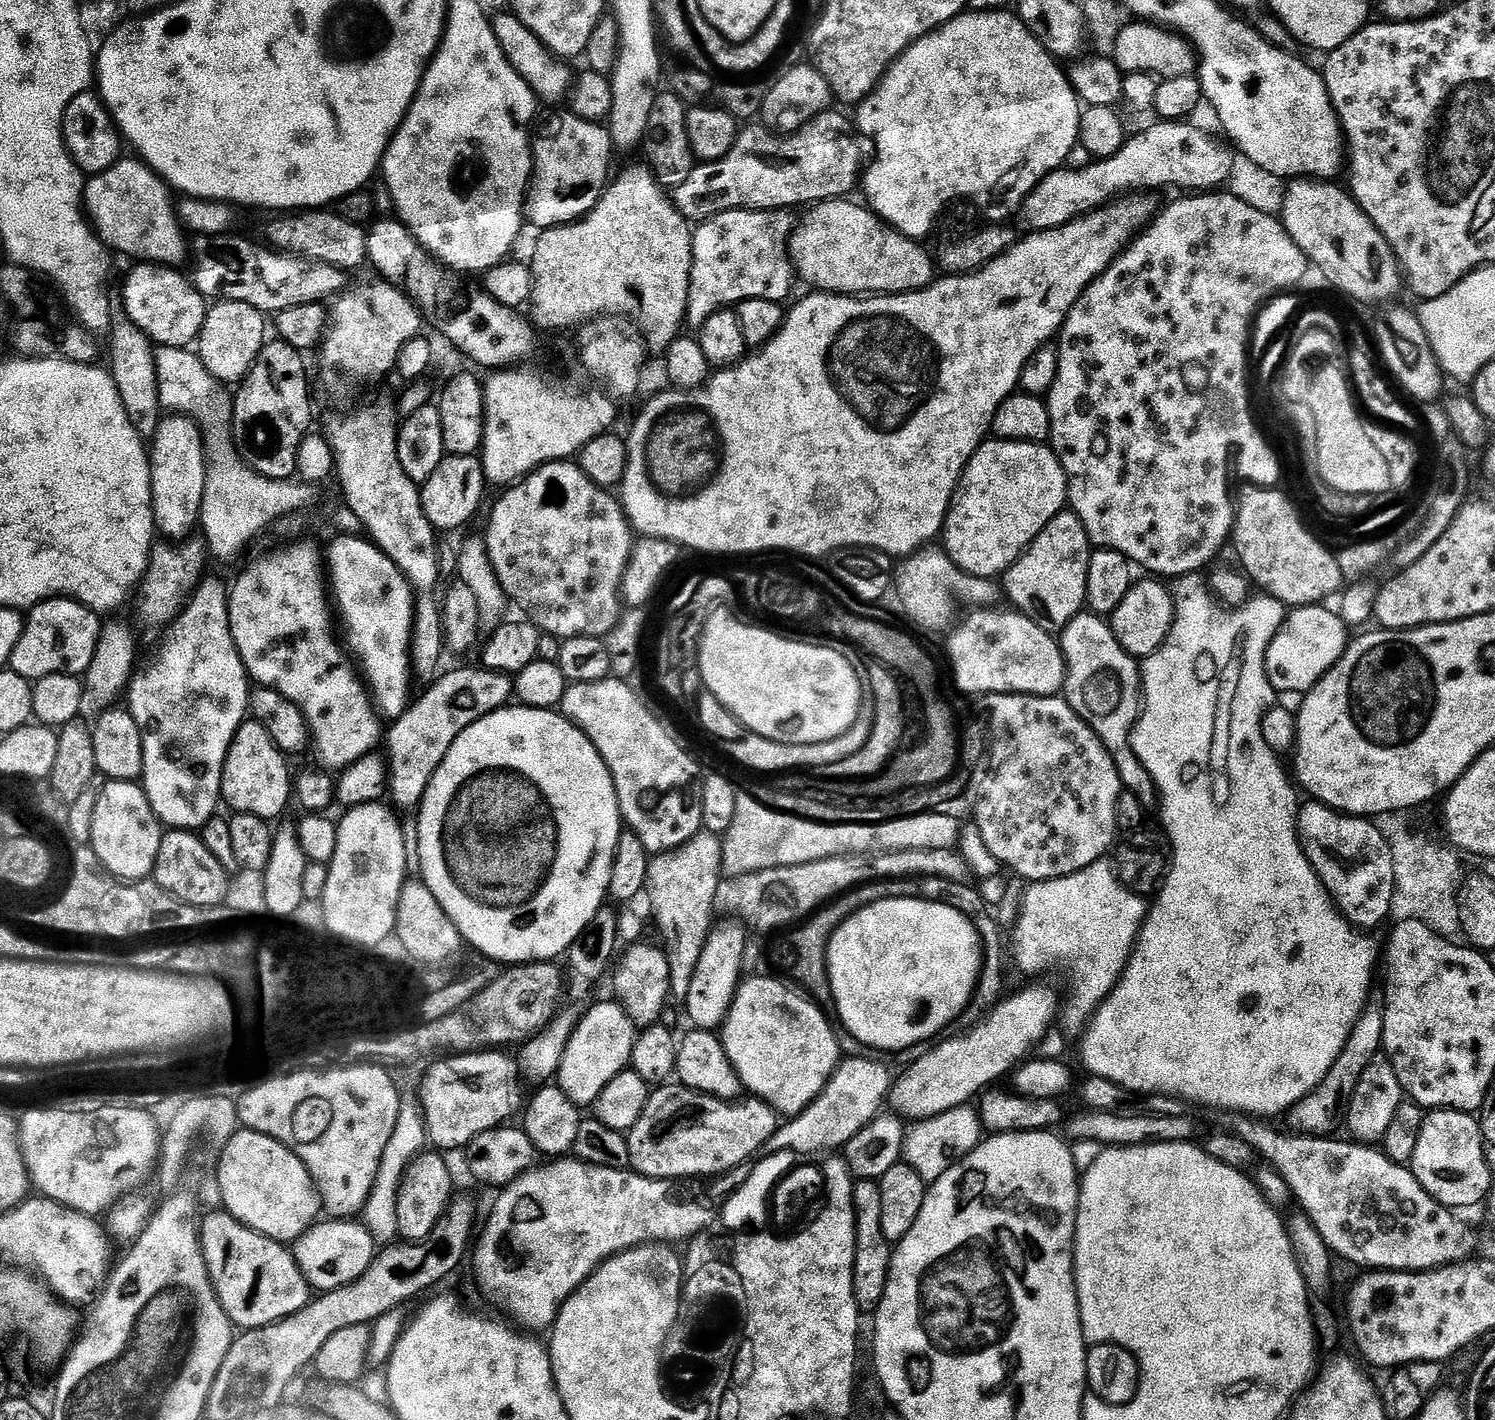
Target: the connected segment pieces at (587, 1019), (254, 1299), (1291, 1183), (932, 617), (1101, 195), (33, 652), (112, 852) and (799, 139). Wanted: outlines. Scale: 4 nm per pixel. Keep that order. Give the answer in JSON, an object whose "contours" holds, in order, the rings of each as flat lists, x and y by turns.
{"contours":[[[620,1002,613,1003,592,1004,584,1015,579,1017,576,1029,562,1054,558,1086,578,1106,595,1105,598,1094,602,1094,602,1090,610,1086,613,1078,632,1063,638,1029,624,1005]],[[227,1211,212,1212,203,1219,201,1240,204,1243,204,1257,208,1262,208,1273,212,1276,212,1285,216,1296,222,1302,226,1314,238,1329,255,1330,269,1328,272,1324,287,1322,300,1315,303,1308,311,1304,314,1299,314,1289,304,1277,295,1255,288,1252,283,1243,271,1240,260,1232,247,1228,245,1224,229,1216]],[[1312,1138,1312,1149,1306,1153,1308,1160,1313,1160,1313,1164,1309,1166,1308,1173,1304,1176,1306,1170,1303,1163,1292,1168,1284,1166,1286,1174,1282,1174,1282,1170,1274,1170,1275,1175,1279,1177,1296,1200,1301,1204,1303,1215,1307,1216,1312,1224,1318,1230,1318,1234,1322,1234,1322,1238,1326,1242,1326,1246,1337,1257,1340,1256,1344,1260,1349,1260,1352,1264,1361,1264,1364,1270,1383,1270,1385,1272,1433,1272,1436,1268,1449,1268,1452,1264,1462,1264,1473,1255,1472,1252,1476,1248,1476,1236,1459,1220,1457,1213,1453,1209,1445,1208,1439,1204,1432,1195,1428,1193,1422,1186,1422,1182,1418,1182,1418,1178,1412,1173,1411,1167,1399,1164,1390,1159,1379,1147,1369,1146,1364,1142,1351,1142,1352,1144,1343,1144,1340,1140,1332,1140,1336,1138]],[[928,550,903,559,894,576,894,590,905,612,924,630,945,630,953,623,954,598,960,596,976,606,988,606,1000,596,999,587,987,577,971,576,961,571,947,553,930,554]],[[1192,122,1155,123,1137,136,1129,135,1112,157,1097,159,1086,165,1084,169,1058,168,1046,178,1042,178,1040,185,1022,202,1018,213,1018,221,1020,220,1021,224,1019,227,1021,229,1024,227,1023,231,1028,234,1061,228,1072,220,1079,220,1081,216,1113,203,1125,194,1136,194,1141,190,1148,190,1144,188,1189,188,1187,191,1192,194,1208,194,1227,185,1237,155,1233,145,1227,139,1219,135,1211,136,1210,133,1195,128]],[[53,598,36,605,27,613,24,633,14,646,10,661,11,671,25,676,30,682,46,678,50,674,80,676,87,673,98,650,102,620,85,604,71,598]],[[108,780,99,789,99,796,95,802,94,810,90,813,93,820,91,850,96,851,96,856,101,860,99,863,113,877,119,878,124,882,140,882,153,875,158,858,158,846,162,842,165,829,162,827,162,821,156,816,156,811,150,806,148,796,139,783,130,780]],[[828,108,806,123,796,132,777,134,767,125,754,122,745,125,738,133,736,142,722,159,705,161,695,165,682,186,673,189,673,204,692,224,701,224,718,213,736,208,760,211,790,210,802,204,823,203,825,200,841,199,856,184,860,176,860,156,853,140,846,135,850,122,834,108]]]}

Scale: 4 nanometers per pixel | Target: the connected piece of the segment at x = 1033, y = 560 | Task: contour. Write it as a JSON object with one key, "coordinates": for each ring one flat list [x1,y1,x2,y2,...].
{"coordinates":[[1065,510,1034,538,1034,542,1003,573,1002,592,1012,599,1015,611,1036,621,1041,628,1053,634,1060,634,1068,623,1085,611,1088,602,1088,571,1094,551,1091,538,1086,534,1086,526,1075,512]]}

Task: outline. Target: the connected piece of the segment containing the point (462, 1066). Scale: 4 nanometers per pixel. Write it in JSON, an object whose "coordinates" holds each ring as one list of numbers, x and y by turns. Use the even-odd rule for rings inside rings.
{"coordinates":[[504,1050,470,1052,464,1059,445,1059,424,1082,426,1090,426,1132,437,1149,467,1149,480,1134,507,1125,520,1108,519,1063,511,1060]]}

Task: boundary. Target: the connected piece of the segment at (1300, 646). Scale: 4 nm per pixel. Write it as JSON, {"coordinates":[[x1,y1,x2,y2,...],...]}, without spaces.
{"coordinates":[[1319,604,1291,609,1278,634,1271,640,1267,650,1267,678,1277,693,1306,694,1344,656,1350,643,1349,629,1337,611,1326,607]]}

